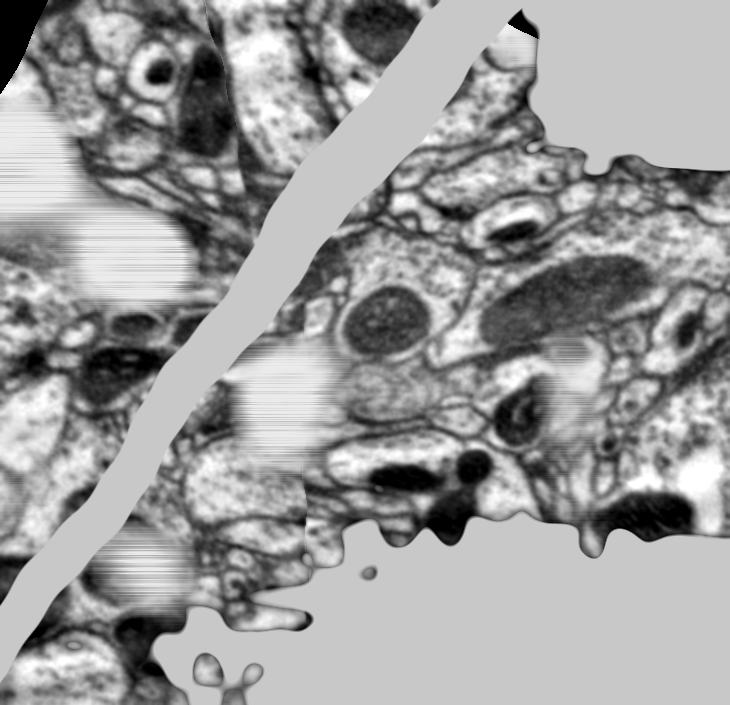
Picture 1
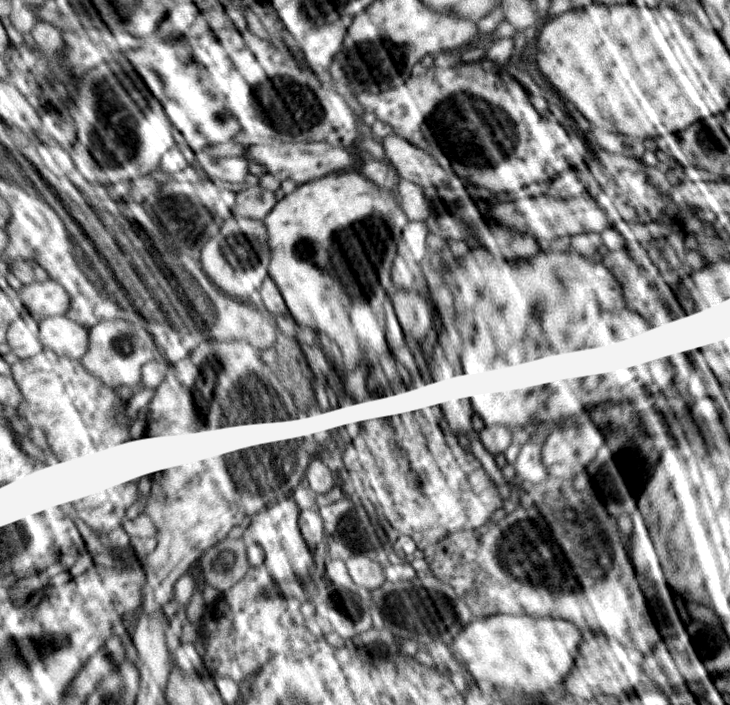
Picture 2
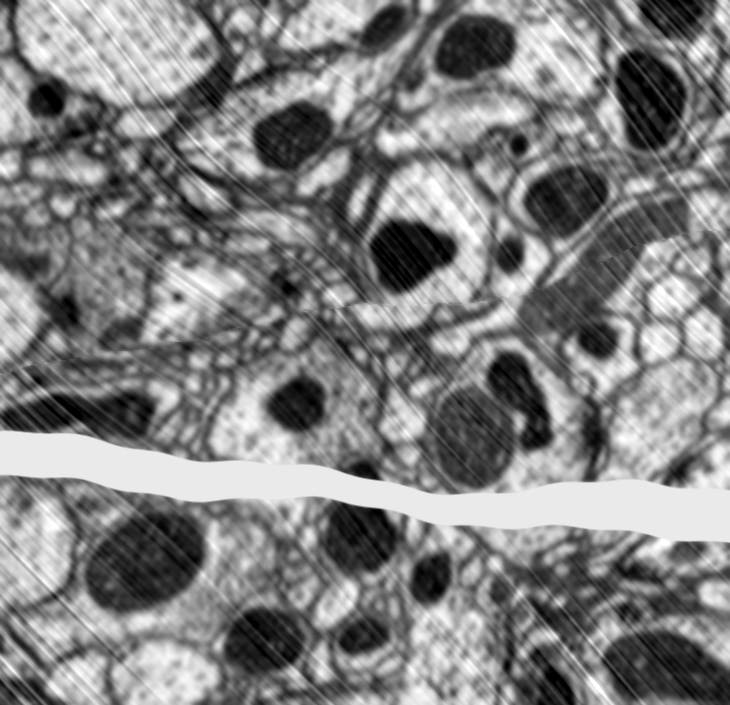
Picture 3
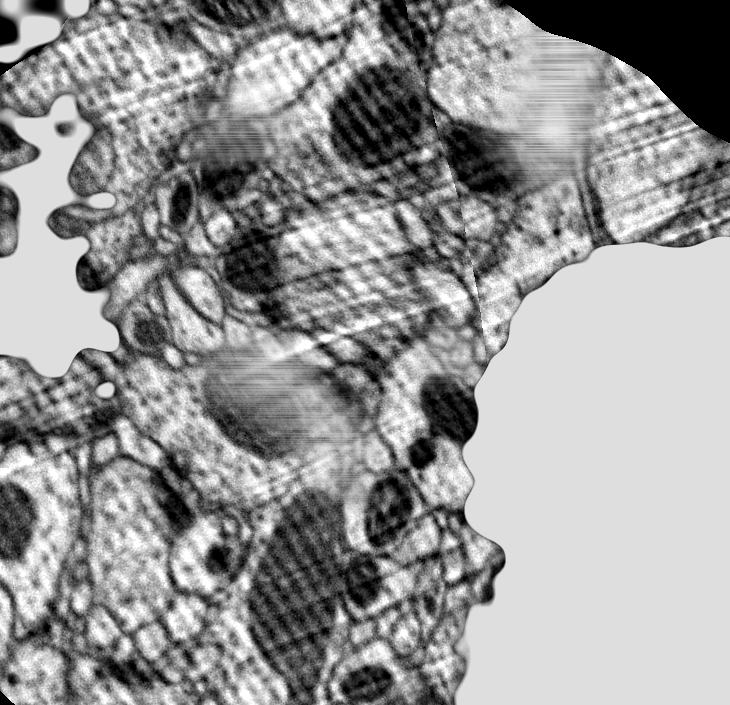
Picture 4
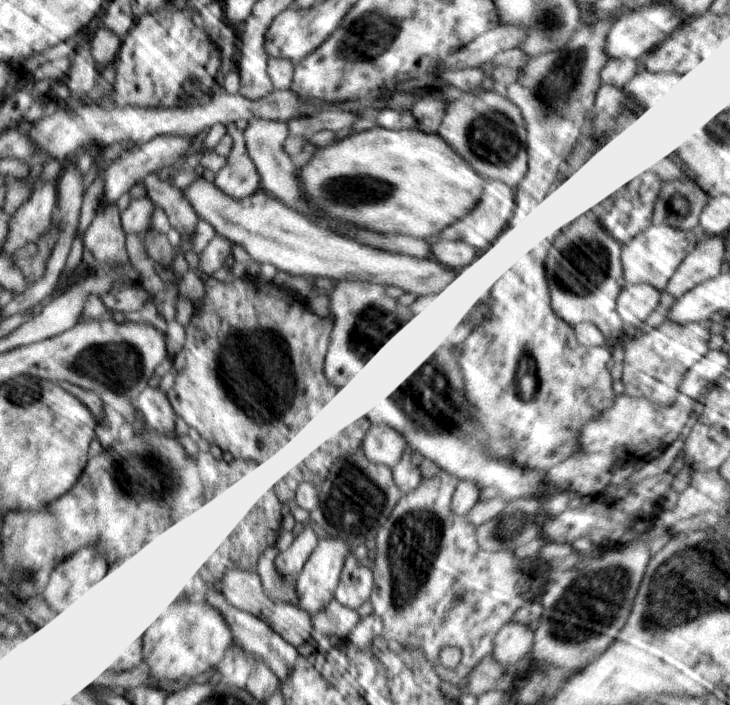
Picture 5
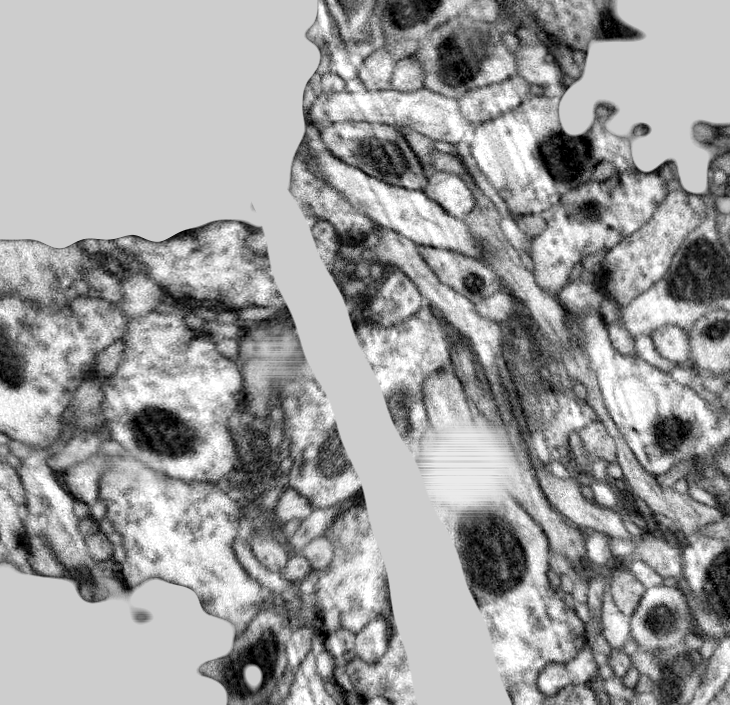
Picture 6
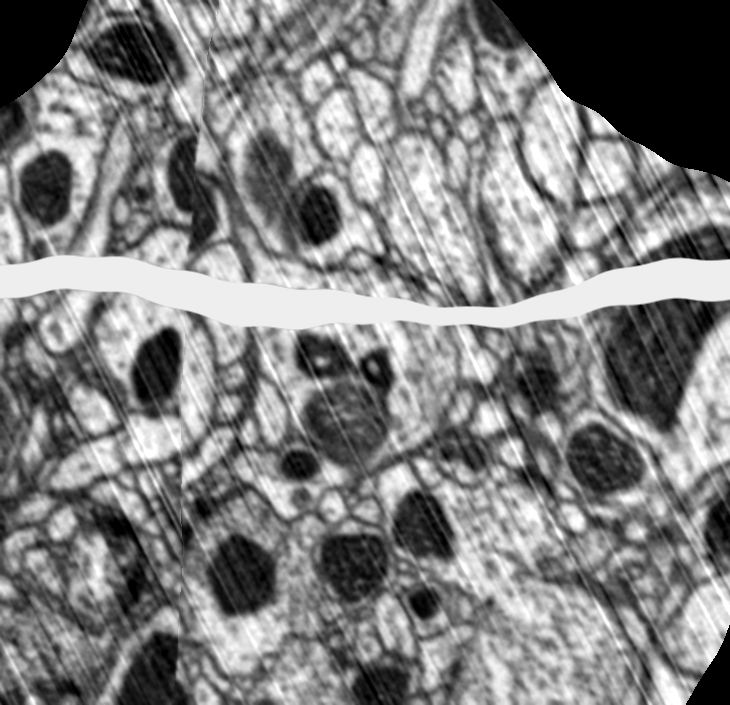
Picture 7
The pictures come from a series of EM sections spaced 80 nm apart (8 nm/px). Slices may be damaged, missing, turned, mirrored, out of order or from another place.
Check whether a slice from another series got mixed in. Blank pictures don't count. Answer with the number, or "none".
6

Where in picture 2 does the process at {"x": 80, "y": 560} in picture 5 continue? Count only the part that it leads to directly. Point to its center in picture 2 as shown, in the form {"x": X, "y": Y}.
{"x": 605, "y": 670}

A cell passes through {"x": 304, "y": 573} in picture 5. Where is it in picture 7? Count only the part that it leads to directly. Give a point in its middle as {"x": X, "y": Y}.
{"x": 389, "y": 622}

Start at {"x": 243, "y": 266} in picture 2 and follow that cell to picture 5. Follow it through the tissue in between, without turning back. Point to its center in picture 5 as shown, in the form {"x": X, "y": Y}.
{"x": 477, "y": 231}

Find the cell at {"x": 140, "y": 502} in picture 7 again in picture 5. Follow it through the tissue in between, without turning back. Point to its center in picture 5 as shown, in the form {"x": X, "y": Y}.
{"x": 179, "y": 212}

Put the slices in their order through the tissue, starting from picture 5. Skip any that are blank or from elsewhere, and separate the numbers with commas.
5, 7, 3, 2, 4, 1

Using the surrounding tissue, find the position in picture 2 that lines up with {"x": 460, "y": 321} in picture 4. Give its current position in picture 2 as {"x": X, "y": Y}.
{"x": 430, "y": 364}

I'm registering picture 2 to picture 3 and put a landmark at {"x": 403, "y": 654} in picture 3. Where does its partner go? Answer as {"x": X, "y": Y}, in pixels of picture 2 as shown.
{"x": 314, "y": 617}

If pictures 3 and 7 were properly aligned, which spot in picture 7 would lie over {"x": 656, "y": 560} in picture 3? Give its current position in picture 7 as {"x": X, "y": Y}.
{"x": 539, "y": 252}

